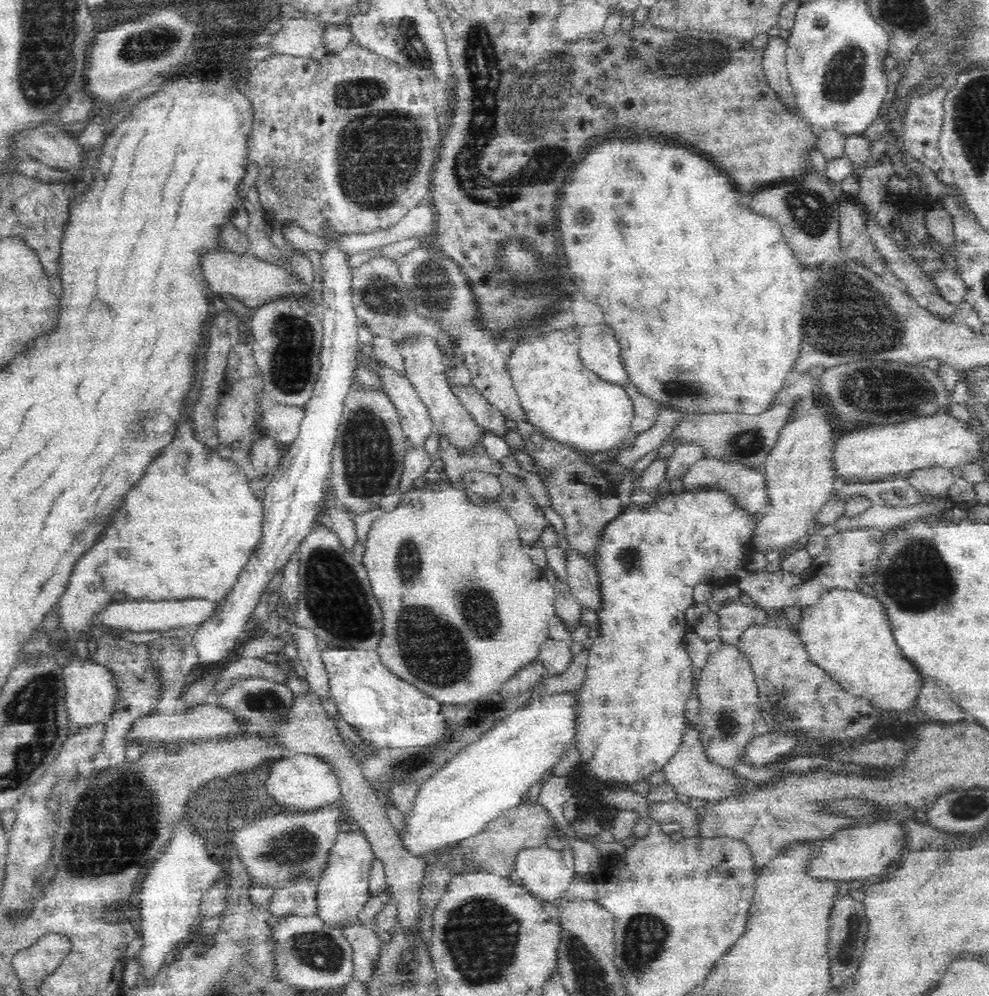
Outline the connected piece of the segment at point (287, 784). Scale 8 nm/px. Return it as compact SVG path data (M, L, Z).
M289 753L275 760L265 784L278 809L289 812L309 813L332 805L341 797L335 772L322 759L308 753Z

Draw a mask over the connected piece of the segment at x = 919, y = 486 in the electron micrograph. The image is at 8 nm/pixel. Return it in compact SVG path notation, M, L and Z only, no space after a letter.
M931 466L911 470L904 476L907 482L921 494L942 495L950 492L954 482L951 469L943 466Z

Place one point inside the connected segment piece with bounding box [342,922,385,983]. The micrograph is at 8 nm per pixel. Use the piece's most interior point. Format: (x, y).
(367, 946)

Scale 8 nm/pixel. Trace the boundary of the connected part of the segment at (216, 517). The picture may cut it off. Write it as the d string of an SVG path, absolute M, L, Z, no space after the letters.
M183 408L182 421L177 425L174 442L163 449L162 454L151 462L149 469L146 470L146 477L142 478L142 481L138 482L138 485L132 489L132 492L126 495L125 501L117 510L118 514L113 514L112 524L106 528L102 538L78 560L77 565L73 568L74 572L70 576L64 594L59 598L58 608L55 608L56 616L58 616L58 620L56 620L58 630L65 632L66 635L76 640L85 639L87 646L90 648L96 644L94 636L90 634L94 618L113 601L114 593L118 592L134 601L190 600L196 598L217 603L232 590L232 587L238 580L237 576L240 576L246 561L252 556L258 541L261 539L263 531L263 503L254 495L256 491L250 488L248 478L240 472L238 465L226 457L224 459L224 452L222 450L211 450L211 448L207 448L207 446L195 440L193 430L191 429L191 421L188 420L188 416L185 414L186 411Z

